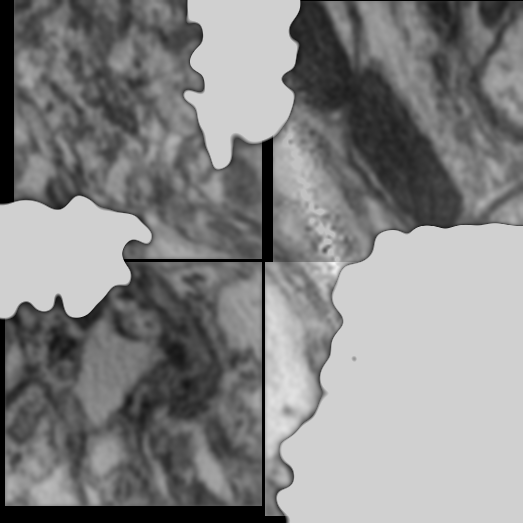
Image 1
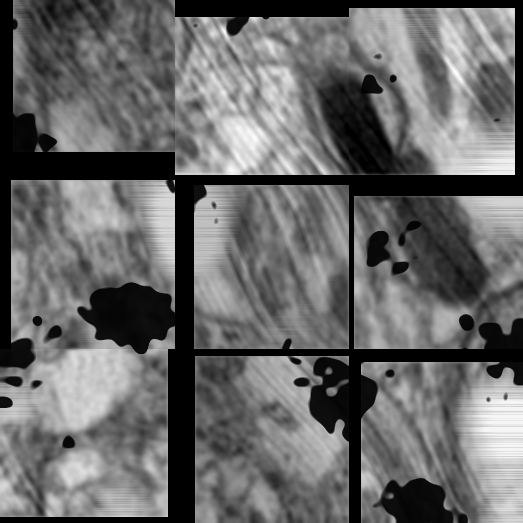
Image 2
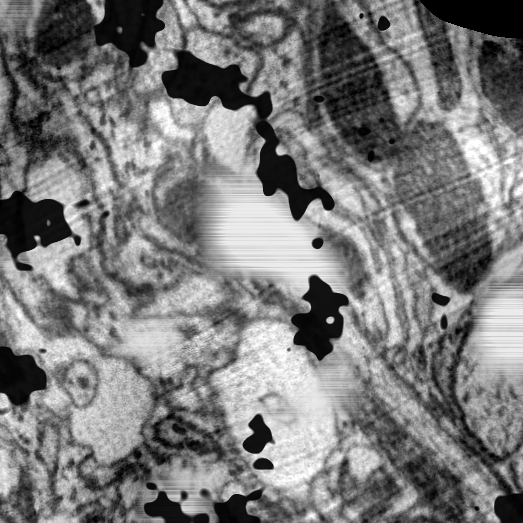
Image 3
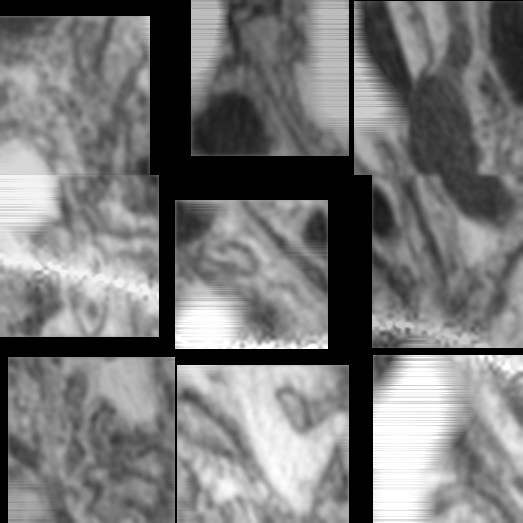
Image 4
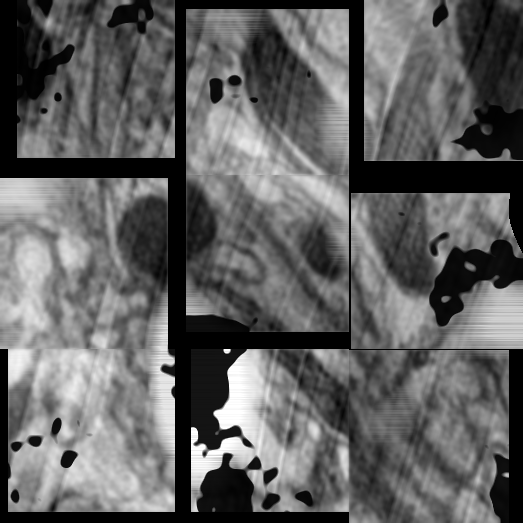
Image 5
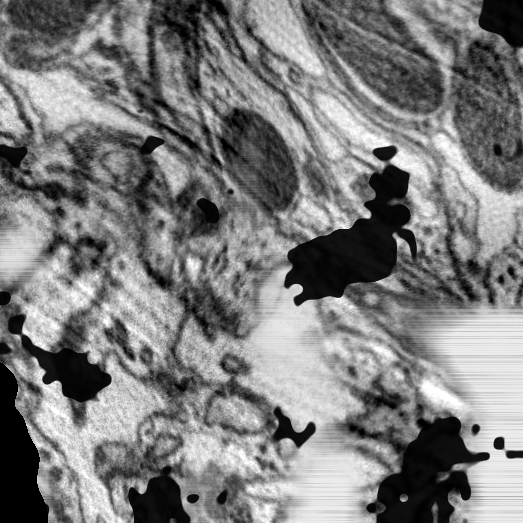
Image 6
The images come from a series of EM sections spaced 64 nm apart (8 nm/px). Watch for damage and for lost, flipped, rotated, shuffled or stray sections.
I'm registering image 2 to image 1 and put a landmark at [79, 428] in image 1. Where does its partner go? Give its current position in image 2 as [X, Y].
[50, 426]

